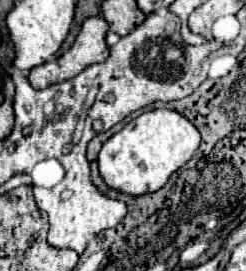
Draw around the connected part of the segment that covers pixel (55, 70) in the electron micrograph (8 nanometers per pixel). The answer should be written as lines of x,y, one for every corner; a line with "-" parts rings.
103,17
87,19
69,51
65,51
57,61
43,63
29,71
31,85
35,89
45,89
79,75
89,65
105,61
109,57
109,47
105,43
107,31
109,25

